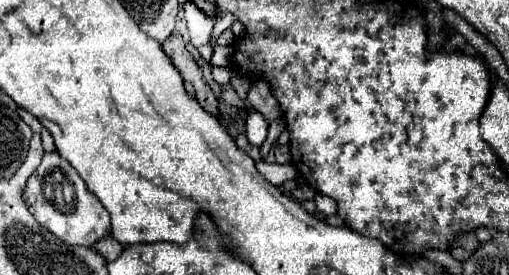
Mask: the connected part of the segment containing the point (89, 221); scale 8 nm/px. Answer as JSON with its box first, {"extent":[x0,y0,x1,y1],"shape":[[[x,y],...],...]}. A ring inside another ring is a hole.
{"extent":[24,152,110,246],"shape":[[[50,152],[42,158],[42,164],[30,176],[24,200],[32,216],[54,236],[70,246],[94,246],[98,240],[110,234],[110,214],[106,208],[86,190],[80,174],[58,152]]]}

